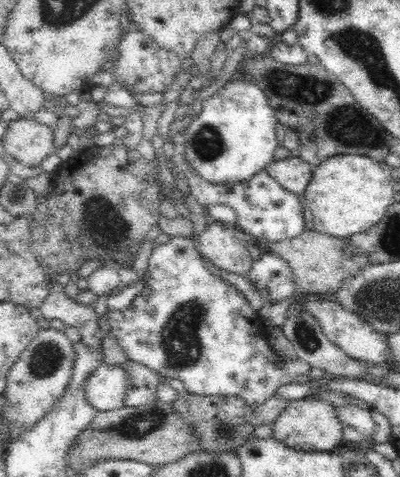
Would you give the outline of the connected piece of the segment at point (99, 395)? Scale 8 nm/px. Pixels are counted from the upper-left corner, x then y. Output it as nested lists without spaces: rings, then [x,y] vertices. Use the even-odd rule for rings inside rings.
[[[100,365],[85,382],[86,400],[98,412],[124,407],[127,391],[125,365]]]

